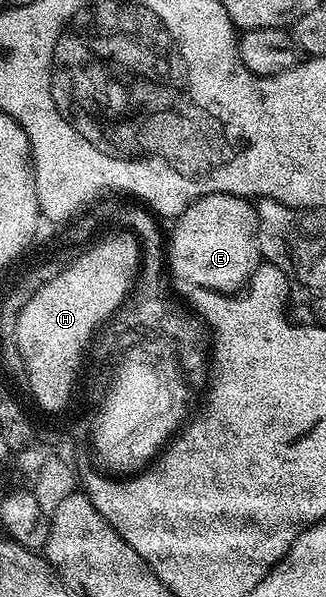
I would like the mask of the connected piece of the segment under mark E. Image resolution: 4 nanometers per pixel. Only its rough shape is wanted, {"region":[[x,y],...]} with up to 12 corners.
{"region":[[199,197],[166,241],[185,286],[235,294],[261,264],[256,207]]}

